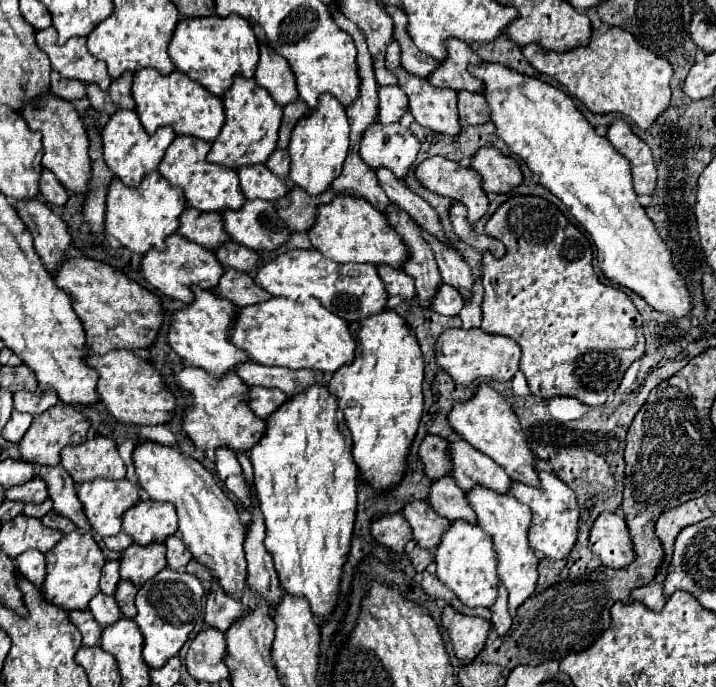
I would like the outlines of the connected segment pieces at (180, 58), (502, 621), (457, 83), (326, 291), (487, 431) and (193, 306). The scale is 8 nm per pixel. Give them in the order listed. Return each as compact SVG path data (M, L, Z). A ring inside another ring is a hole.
M230 15L230 17L182 17L178 21L178 27L174 29L174 37L168 45L168 53L170 59L174 61L176 69L186 73L190 79L198 81L200 85L204 85L210 93L216 93L218 97L222 93L226 93L226 87L232 85L232 77L236 73L240 73L242 77L252 77L256 71L256 63L258 63L258 41L256 35L250 27L250 23L238 15Z
M462 519L454 521L446 533L442 533L440 545L436 549L436 577L456 593L456 597L468 605L468 607L490 607L492 611L492 625L498 631L498 635L504 635L510 625L512 617L508 613L508 593L506 587L498 585L498 573L496 573L496 553L490 535L480 527L472 523L464 523Z
M446 39L446 59L428 75L428 81L434 87L450 87L456 91L480 91L484 81L482 93L490 107L490 121L496 125L496 135L514 155L524 159L530 171L538 175L540 185L550 189L550 193L566 205L578 225L590 233L598 249L598 267L602 273L618 285L636 291L650 307L672 313L674 317L684 317L692 307L688 287L674 269L670 249L658 235L644 207L636 201L630 163L606 137L594 131L562 89L522 75L502 63L480 61L468 43Z
M292 249L278 255L274 261L262 265L256 271L254 281L262 289L266 289L270 295L280 295L288 299L316 297L328 311L340 315L348 323L362 321L374 313L380 313L388 301L388 293L374 265L334 263L330 259L324 259L320 251L314 251L314 249Z
M480 383L468 401L456 403L456 407L452 407L448 413L448 421L452 429L460 437L464 437L472 447L494 459L510 475L512 481L538 485L538 475L534 473L534 455L526 443L526 437L522 435L518 417L504 401L504 397L496 393L490 385Z
M190 287L190 289L194 293L194 301L172 313L172 323L168 329L170 347L182 357L184 363L192 367L202 367L212 375L224 375L228 371L234 371L238 363L250 361L244 351L238 351L238 347L234 347L228 341L228 329L234 319L236 305L230 303L228 299L214 295L212 291L200 287Z

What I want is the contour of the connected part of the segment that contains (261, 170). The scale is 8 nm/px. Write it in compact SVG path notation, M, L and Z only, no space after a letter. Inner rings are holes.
M258 163L258 167L242 167L238 175L240 175L242 193L246 199L276 201L288 193L286 179L270 173L264 163Z

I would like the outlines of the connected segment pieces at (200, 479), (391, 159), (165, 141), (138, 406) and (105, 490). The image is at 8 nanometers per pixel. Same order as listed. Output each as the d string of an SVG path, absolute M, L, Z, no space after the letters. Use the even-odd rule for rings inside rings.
M154 441L136 445L132 461L138 483L150 499L170 501L176 507L178 531L182 533L182 541L188 545L190 553L212 571L212 577L220 581L226 593L240 595L248 575L242 549L246 527L240 521L236 505L224 495L212 473L200 461L184 455L178 447Z
M372 123L368 131L362 133L360 141L360 157L366 165L372 169L388 167L398 179L402 179L416 161L418 149L418 139L400 123Z
M116 111L114 115L110 115L108 123L102 129L102 145L104 145L104 161L106 165L112 169L112 173L122 179L124 185L128 187L138 187L142 177L150 171L156 171L158 163L164 157L166 147L172 143L174 139L174 131L170 131L170 127L158 127L158 131L154 135L142 131L142 123L138 123L138 115L136 111Z
M114 349L102 357L88 355L86 365L98 371L98 399L106 405L116 421L132 425L158 425L172 419L176 407L174 395L168 391L160 373L148 361L136 357L128 349Z
M96 479L78 487L78 499L84 507L92 533L110 537L120 533L122 513L130 509L140 499L140 495L138 485L128 479Z

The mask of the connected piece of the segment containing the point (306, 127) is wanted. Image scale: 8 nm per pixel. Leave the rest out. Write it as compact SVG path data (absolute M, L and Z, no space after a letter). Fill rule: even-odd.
M322 95L322 99L318 99L318 107L310 111L310 115L302 117L292 131L288 151L292 159L290 179L294 185L302 187L310 195L320 195L342 171L348 153L348 133L348 117L342 103L338 103L334 95Z

